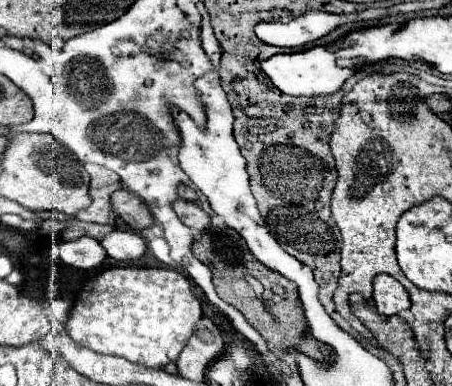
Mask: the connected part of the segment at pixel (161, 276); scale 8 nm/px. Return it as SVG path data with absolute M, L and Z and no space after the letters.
M127 265L105 269L83 287L83 291L77 295L73 303L65 329L75 343L95 353L117 355L131 363L139 363L147 369L165 369L167 363L177 361L189 337L195 333L195 323L199 319L201 319L201 303L195 299L189 281L179 271Z

